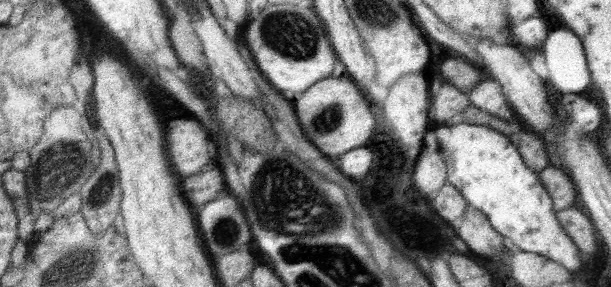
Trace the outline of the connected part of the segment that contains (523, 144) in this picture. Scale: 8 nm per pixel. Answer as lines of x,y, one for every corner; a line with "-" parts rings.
515,129
513,135
509,135
509,141
519,151
523,163
529,169
533,169
535,173
539,173
545,167
549,167
549,157
547,157
547,151
545,151
545,141
541,137

